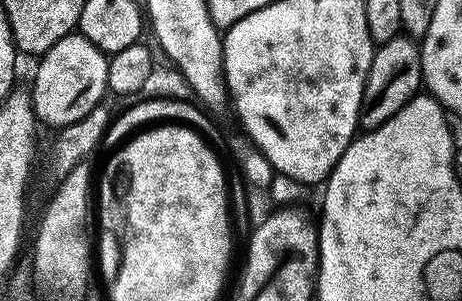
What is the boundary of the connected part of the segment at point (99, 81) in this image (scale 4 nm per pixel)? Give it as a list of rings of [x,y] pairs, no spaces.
[[[73,31],[67,37],[58,39],[50,51],[39,58],[40,66],[36,69],[36,78],[30,84],[32,109],[41,126],[53,125],[60,131],[65,126],[76,124],[84,116],[104,101],[108,89],[109,58],[94,43],[90,43],[79,32]]]

